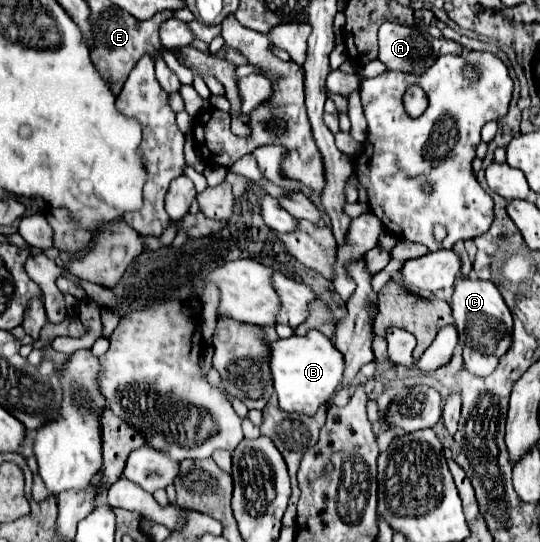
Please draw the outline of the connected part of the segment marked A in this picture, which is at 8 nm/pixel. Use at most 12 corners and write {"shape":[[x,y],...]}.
{"shape":[[396,22],[380,26],[378,59],[388,70],[420,74],[458,42]]}

